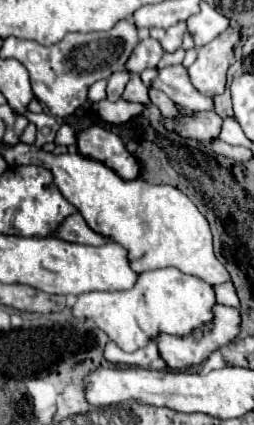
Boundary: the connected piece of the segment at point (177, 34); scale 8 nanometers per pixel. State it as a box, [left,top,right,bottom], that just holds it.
[149,21,187,53]

